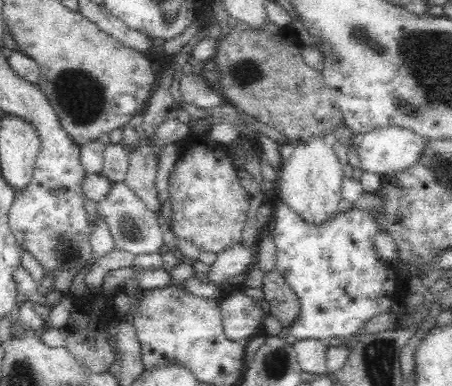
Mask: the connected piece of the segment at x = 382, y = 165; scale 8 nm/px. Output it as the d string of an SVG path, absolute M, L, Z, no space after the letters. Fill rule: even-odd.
M400 127L374 129L359 136L358 157L364 171L386 175L409 169L426 152L426 140Z

